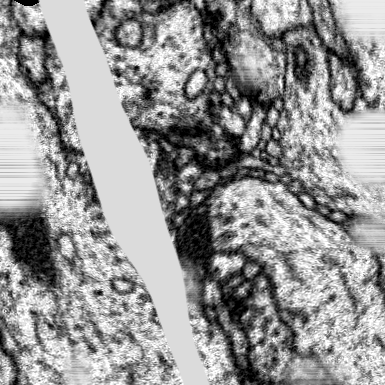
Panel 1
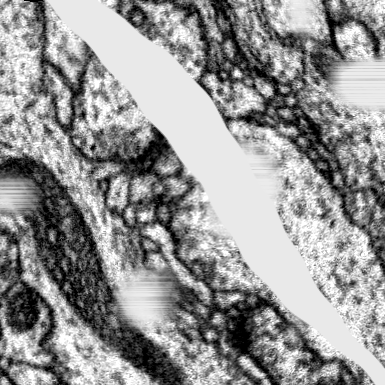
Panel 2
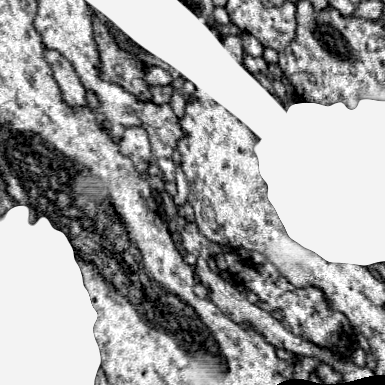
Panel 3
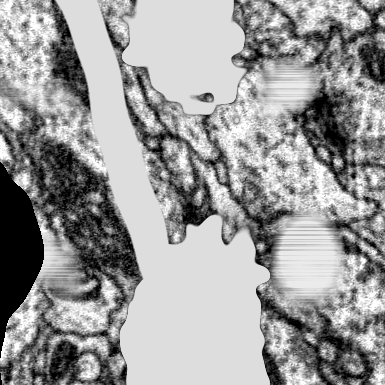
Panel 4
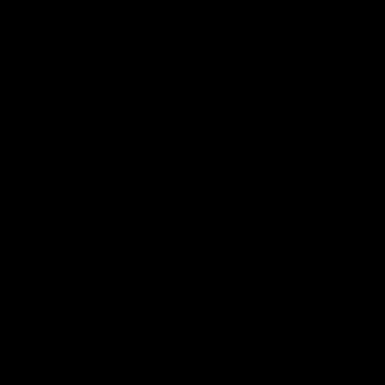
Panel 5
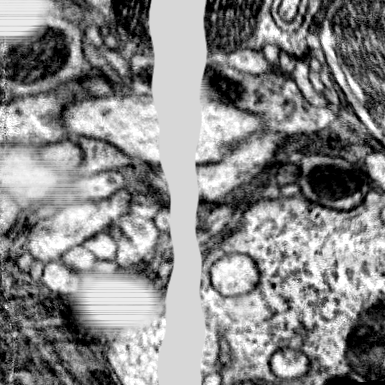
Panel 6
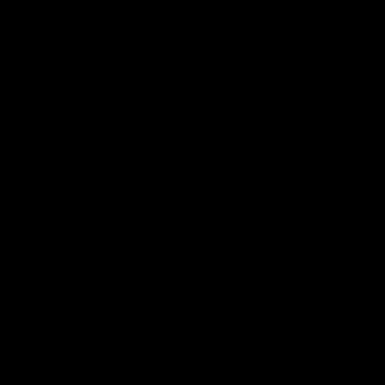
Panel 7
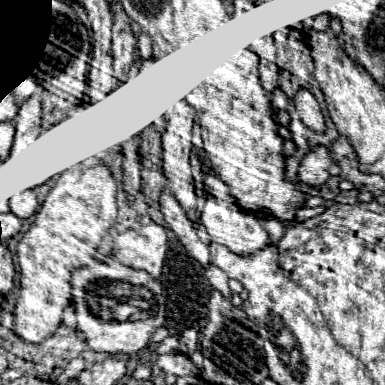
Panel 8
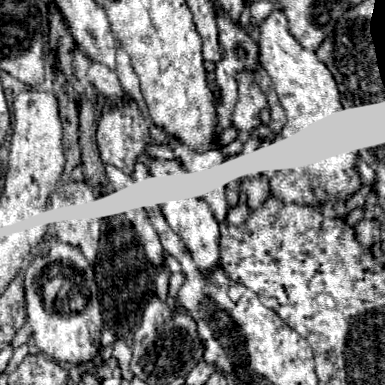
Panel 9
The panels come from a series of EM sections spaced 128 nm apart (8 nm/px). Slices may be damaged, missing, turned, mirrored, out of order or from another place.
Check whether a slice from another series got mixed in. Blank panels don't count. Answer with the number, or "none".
6

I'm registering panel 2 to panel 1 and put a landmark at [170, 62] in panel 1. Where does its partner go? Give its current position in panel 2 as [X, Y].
[175, 38]

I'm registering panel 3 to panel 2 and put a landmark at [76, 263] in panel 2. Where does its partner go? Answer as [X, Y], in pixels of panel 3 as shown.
[85, 219]

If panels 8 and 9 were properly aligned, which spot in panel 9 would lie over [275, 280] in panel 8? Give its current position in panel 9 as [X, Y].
[215, 270]

